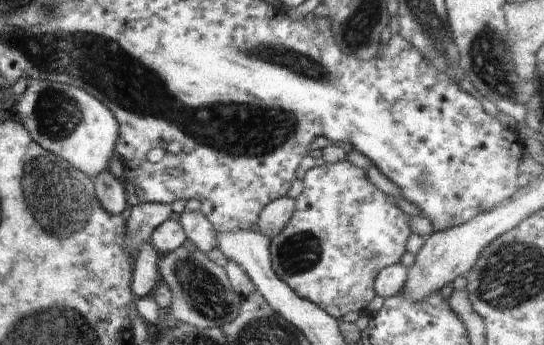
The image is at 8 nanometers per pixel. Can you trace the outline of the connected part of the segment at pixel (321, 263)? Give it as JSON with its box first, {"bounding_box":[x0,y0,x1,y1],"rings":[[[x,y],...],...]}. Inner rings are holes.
{"bounding_box":[270,159,412,321],"rings":[[[347,159],[343,162],[336,162],[335,164],[324,163],[320,167],[310,168],[305,176],[302,178],[303,191],[294,199],[296,207],[283,230],[272,238],[270,241],[270,259],[272,260],[272,268],[275,274],[283,281],[289,288],[297,293],[302,299],[308,300],[317,306],[320,306],[329,316],[340,321],[347,312],[364,311],[369,303],[377,295],[374,289],[374,282],[376,276],[383,270],[383,268],[399,263],[401,256],[406,252],[405,240],[412,233],[408,225],[408,216],[406,213],[397,208],[392,202],[392,197],[375,187],[365,170],[356,167]]]}

